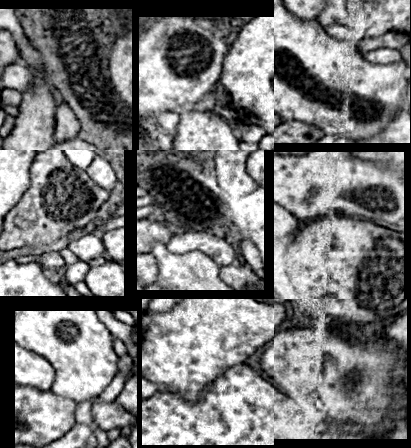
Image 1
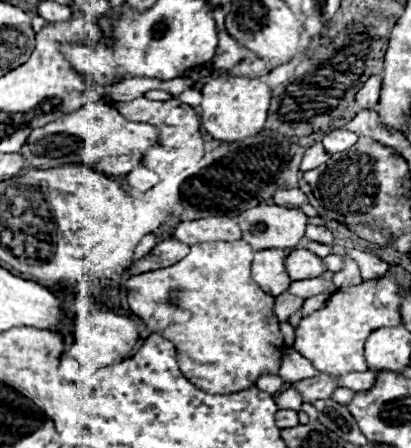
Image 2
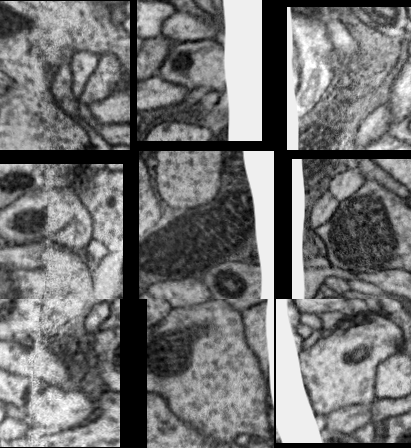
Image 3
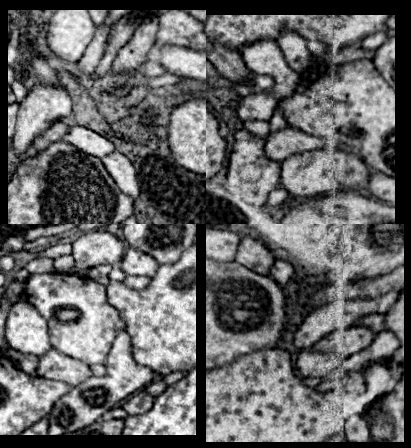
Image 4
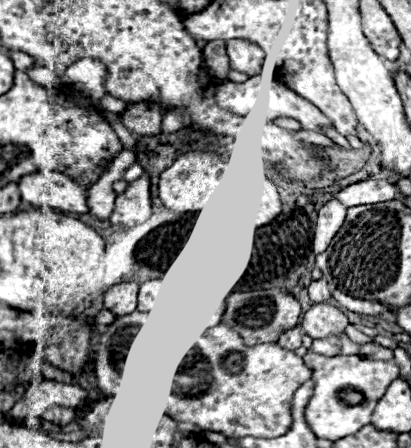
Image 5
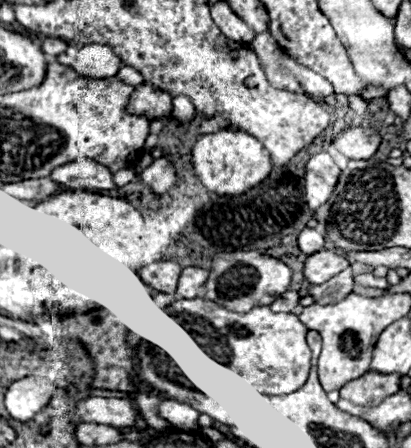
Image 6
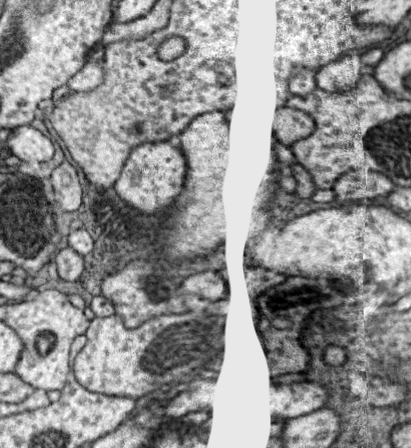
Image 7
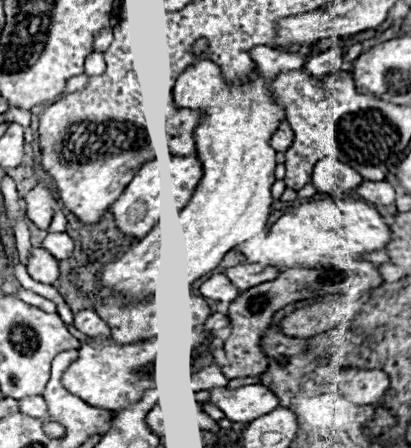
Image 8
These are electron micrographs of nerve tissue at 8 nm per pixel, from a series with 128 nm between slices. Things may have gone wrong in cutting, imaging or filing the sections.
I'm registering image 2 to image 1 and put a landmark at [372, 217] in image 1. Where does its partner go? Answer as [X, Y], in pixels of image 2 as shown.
[45, 165]

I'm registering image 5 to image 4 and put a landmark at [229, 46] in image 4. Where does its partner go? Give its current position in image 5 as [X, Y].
[162, 74]

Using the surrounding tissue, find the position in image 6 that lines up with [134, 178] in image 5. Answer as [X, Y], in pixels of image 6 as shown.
[161, 148]

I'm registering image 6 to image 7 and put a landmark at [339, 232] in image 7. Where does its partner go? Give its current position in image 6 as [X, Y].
[101, 220]

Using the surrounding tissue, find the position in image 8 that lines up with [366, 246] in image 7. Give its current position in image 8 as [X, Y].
[346, 237]

